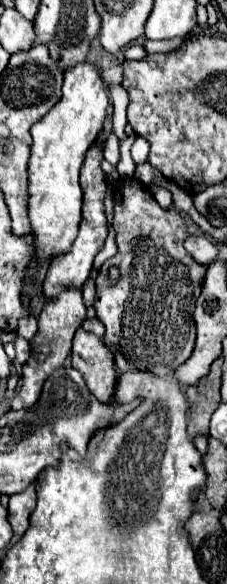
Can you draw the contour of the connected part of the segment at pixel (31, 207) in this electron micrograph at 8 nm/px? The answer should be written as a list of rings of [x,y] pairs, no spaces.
[[[84,62],[64,72],[60,102],[30,130],[34,144],[28,160],[28,218],[34,236],[34,260],[38,262],[66,254],[78,234],[82,206],[78,172],[86,150],[102,130],[106,108],[108,94],[100,70]]]

